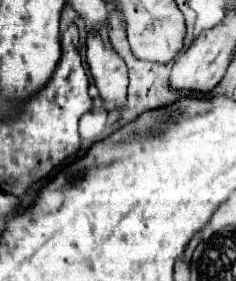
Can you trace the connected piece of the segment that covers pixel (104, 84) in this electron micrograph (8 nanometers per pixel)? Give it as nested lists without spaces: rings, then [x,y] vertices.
[[[93,32],[87,40],[87,62],[105,108],[123,110],[127,106],[127,66],[115,52],[109,52],[103,38]]]

